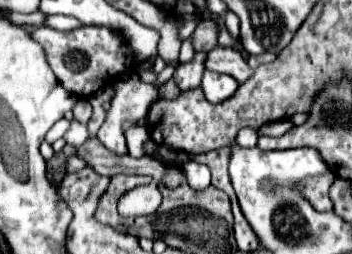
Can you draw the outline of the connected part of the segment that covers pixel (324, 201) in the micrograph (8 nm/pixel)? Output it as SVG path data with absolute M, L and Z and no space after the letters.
M329 171L320 177L312 177L312 179L304 179L298 189L301 194L310 201L310 205L319 212L327 212L333 210L333 204L329 197L329 190L335 178L334 173Z

